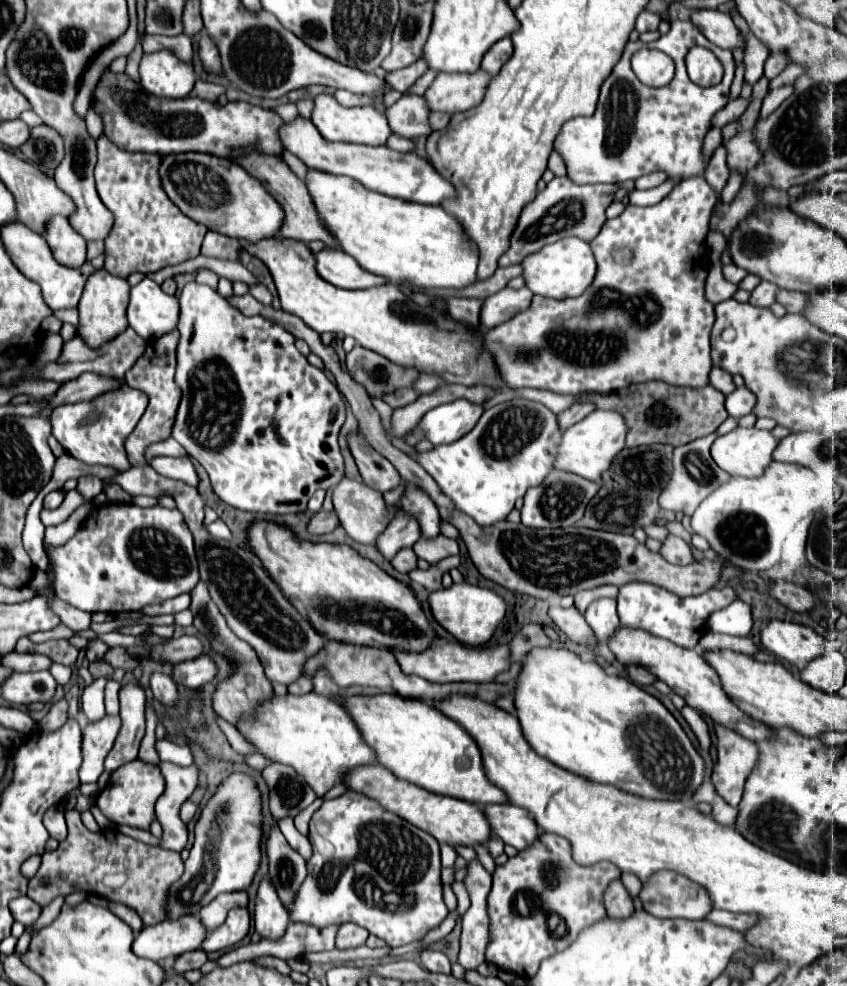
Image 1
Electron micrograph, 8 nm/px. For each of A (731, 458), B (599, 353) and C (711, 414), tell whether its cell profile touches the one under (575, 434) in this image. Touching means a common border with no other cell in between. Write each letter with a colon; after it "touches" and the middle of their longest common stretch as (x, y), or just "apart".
A: apart
B: apart
C: touches (624, 420)

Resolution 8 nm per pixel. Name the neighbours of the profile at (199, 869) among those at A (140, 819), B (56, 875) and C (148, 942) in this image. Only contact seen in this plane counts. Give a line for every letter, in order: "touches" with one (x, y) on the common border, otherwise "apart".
A: apart
B: touches (170, 887)
C: touches (182, 916)

